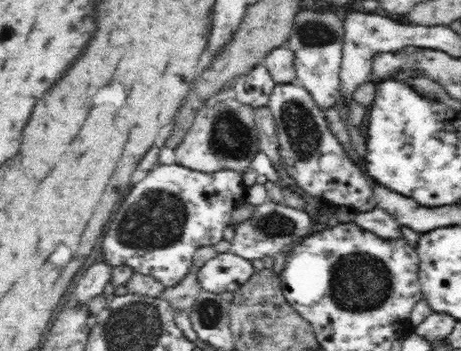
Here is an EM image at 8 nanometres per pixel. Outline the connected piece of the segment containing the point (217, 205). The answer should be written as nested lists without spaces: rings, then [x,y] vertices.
[[[181,164],[160,165],[150,171],[122,201],[118,213],[106,225],[102,239],[102,259],[108,265],[129,265],[136,273],[151,276],[165,287],[178,285],[192,268],[194,253],[199,247],[214,246],[224,239],[224,229],[229,227],[232,210],[244,203],[246,189],[242,186],[242,172],[221,170],[200,172]]]

